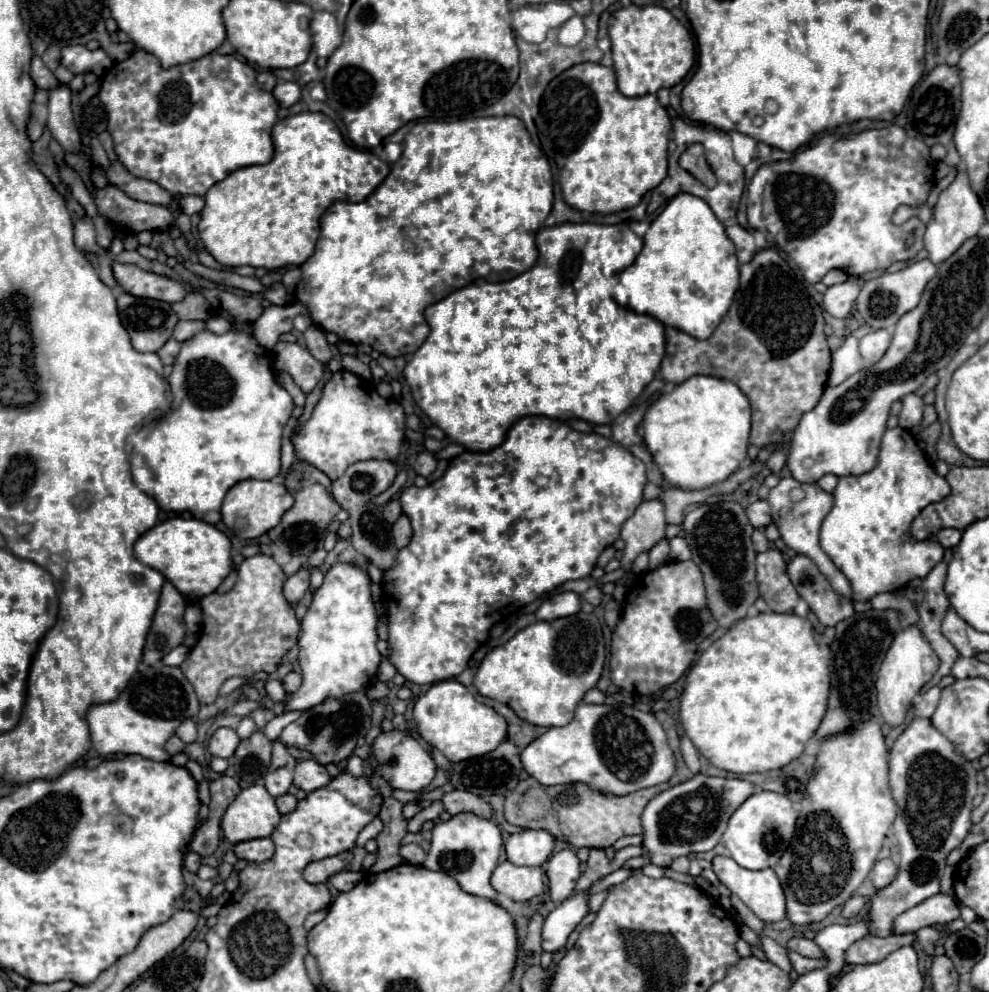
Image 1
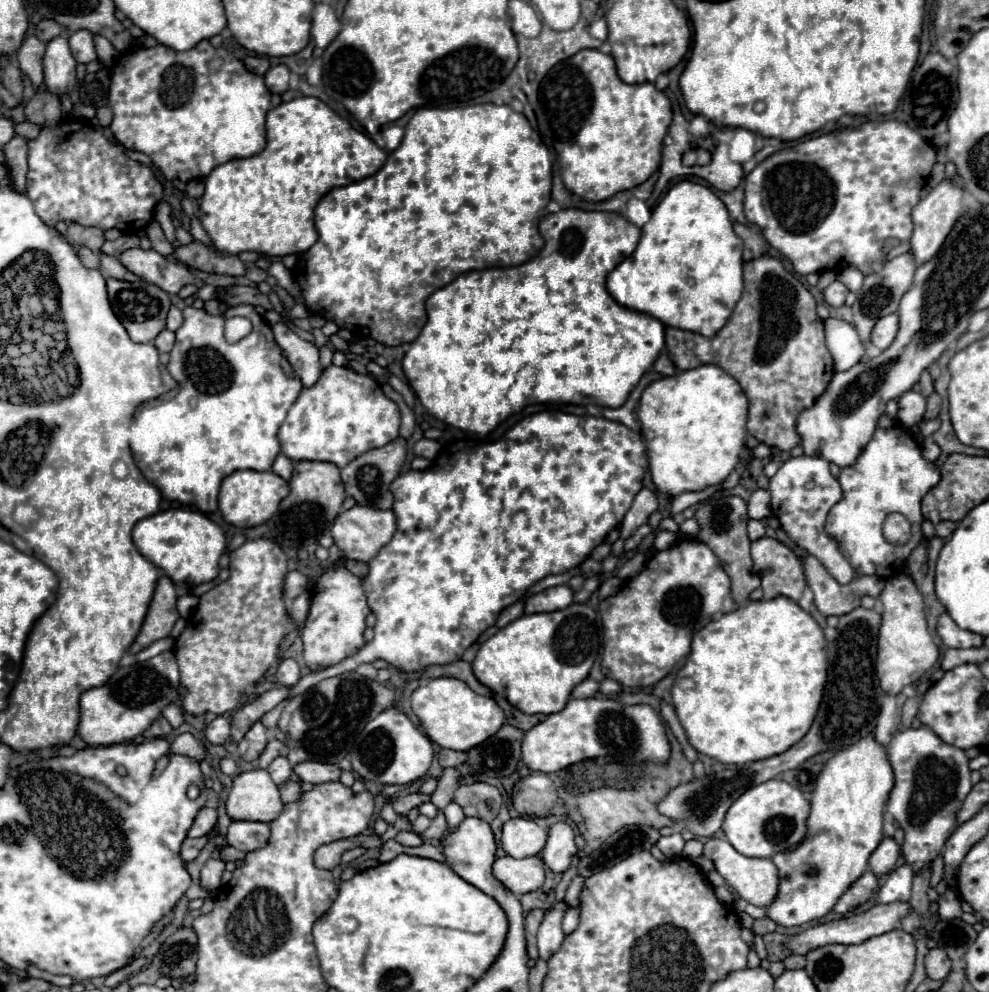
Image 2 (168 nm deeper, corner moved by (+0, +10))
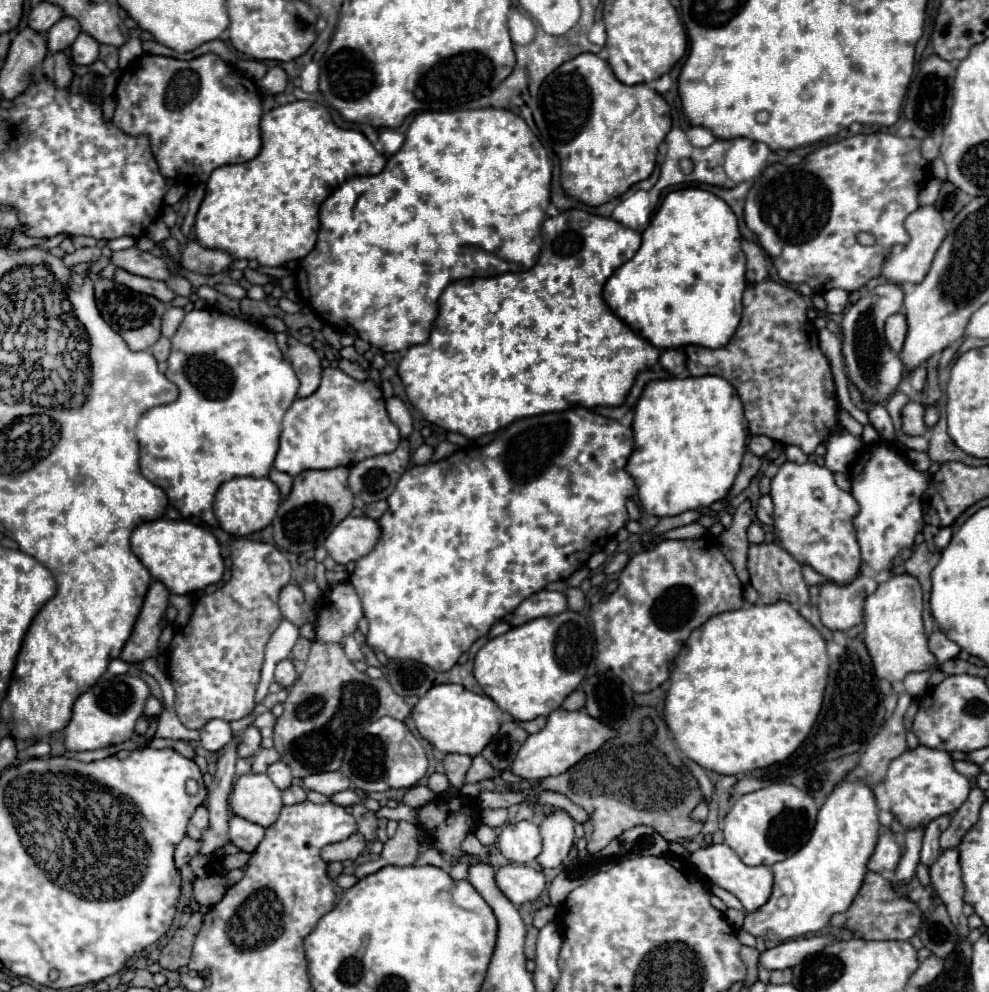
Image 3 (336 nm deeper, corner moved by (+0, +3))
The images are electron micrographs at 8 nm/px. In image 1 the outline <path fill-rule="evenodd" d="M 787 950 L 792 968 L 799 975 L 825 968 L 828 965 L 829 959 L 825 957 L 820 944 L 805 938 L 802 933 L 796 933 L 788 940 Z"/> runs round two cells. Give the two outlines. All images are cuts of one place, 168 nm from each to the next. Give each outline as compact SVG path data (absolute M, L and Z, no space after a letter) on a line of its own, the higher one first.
M796 933L787 943L787 950L794 951L808 958L823 958L825 953L821 950L820 944L805 938L804 934Z
M788 951L788 957L790 963L792 963L793 970L795 970L799 975L806 974L812 970L825 968L829 961L827 957L808 958L794 951Z

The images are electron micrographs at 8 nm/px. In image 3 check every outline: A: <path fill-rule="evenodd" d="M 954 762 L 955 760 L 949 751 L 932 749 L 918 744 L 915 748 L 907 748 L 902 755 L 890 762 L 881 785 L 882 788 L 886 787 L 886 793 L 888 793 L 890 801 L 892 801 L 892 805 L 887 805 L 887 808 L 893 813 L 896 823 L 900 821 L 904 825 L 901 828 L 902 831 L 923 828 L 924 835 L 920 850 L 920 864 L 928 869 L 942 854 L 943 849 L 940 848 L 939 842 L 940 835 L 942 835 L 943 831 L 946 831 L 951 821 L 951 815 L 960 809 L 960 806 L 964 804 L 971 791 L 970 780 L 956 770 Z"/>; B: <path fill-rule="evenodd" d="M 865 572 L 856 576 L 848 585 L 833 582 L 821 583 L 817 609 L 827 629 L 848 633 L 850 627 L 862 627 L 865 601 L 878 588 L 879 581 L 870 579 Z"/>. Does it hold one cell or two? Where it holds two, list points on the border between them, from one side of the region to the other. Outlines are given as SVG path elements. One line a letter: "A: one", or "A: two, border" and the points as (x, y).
A: two, border (950, 816), (944, 814), (934, 818), (923, 828)
B: one

